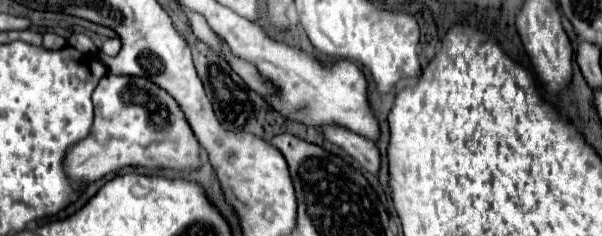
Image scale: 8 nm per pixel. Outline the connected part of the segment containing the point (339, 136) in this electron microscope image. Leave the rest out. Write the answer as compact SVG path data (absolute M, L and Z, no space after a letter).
M323 124L319 126L319 132L323 132L323 136L337 144L341 150L345 150L353 160L357 160L367 172L371 174L377 174L379 172L379 164L381 164L381 158L379 158L379 150L375 146L373 140L361 136L361 134L355 134L343 126L335 126L335 124Z

